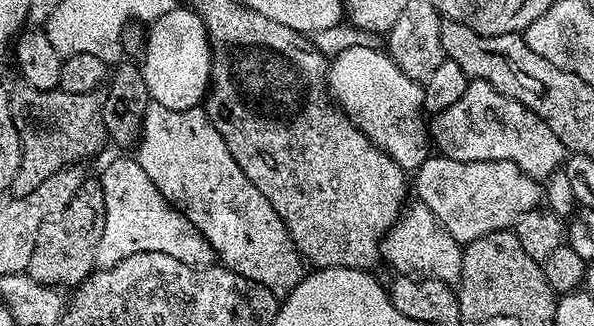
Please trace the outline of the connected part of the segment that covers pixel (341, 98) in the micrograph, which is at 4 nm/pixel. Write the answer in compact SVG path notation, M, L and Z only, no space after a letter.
M350 47L348 51L340 51L329 62L326 71L326 88L335 105L350 118L356 126L377 149L387 153L392 160L407 171L416 171L428 156L428 125L422 122L424 110L422 108L422 85L408 79L400 67L390 58L389 52L379 52L379 48Z

